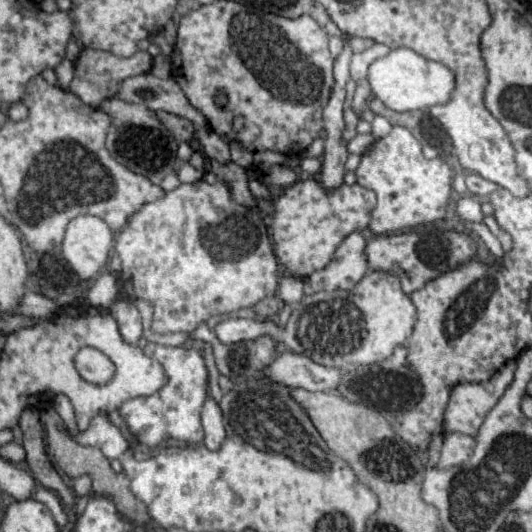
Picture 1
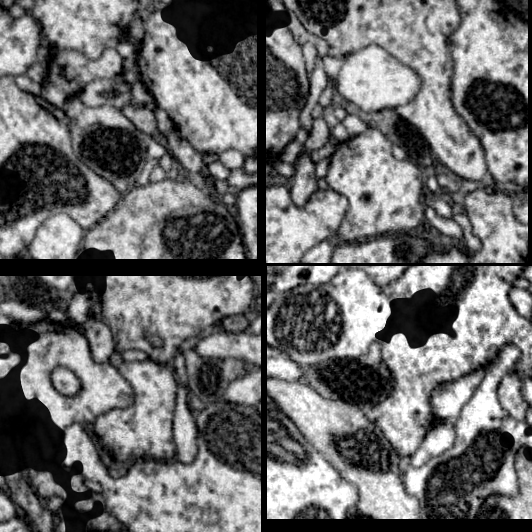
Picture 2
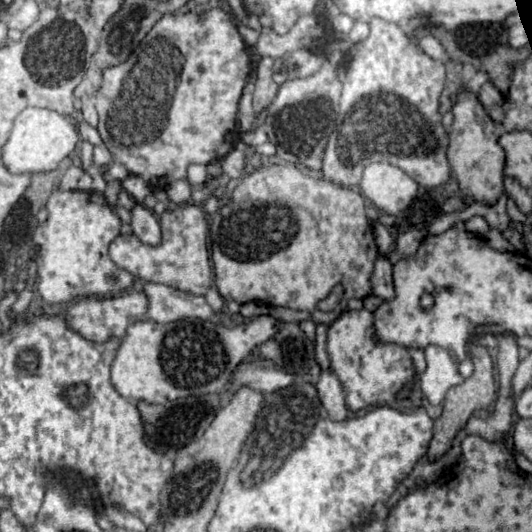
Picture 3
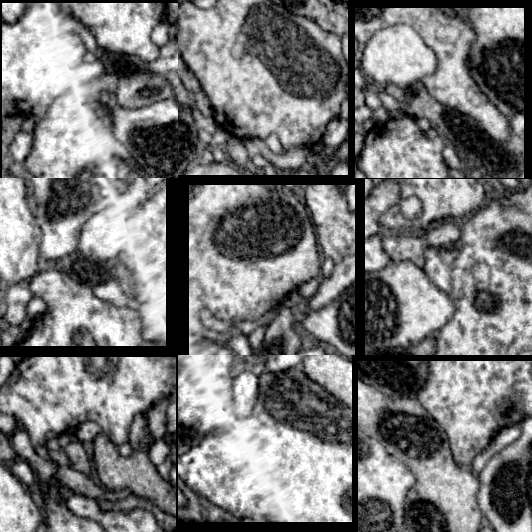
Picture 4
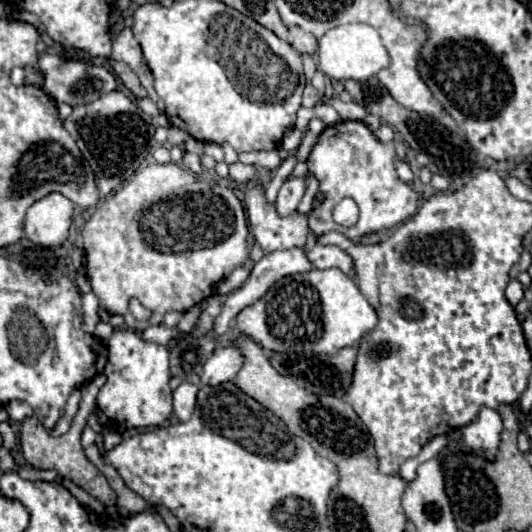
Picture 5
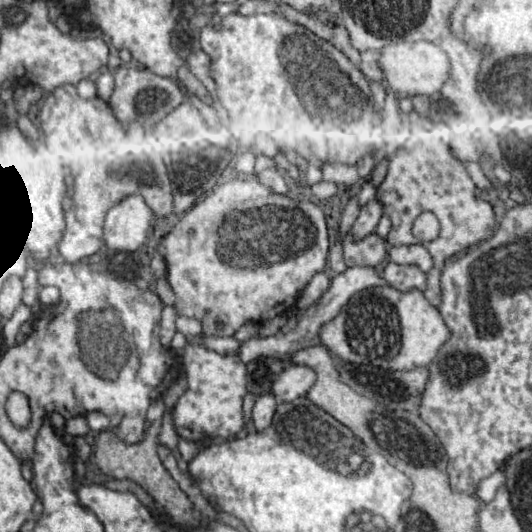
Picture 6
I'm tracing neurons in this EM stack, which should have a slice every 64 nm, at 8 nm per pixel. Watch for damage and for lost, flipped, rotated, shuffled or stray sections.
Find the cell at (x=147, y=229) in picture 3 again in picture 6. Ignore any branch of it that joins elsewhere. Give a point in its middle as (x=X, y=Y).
(x=369, y=217)

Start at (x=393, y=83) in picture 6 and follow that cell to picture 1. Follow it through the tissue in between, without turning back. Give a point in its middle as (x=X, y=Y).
(x=405, y=82)

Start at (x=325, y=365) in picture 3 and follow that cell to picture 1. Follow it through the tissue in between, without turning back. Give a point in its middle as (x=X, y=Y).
(x=212, y=416)

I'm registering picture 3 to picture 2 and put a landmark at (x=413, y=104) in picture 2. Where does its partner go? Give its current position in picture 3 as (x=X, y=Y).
(x=8, y=182)

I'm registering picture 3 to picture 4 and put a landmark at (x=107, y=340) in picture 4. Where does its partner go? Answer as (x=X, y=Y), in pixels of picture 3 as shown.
(x=429, y=281)

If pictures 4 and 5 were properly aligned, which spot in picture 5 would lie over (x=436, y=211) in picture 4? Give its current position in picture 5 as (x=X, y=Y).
(x=369, y=218)

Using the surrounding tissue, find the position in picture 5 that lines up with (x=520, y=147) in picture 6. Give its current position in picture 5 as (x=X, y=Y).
(x=438, y=131)

